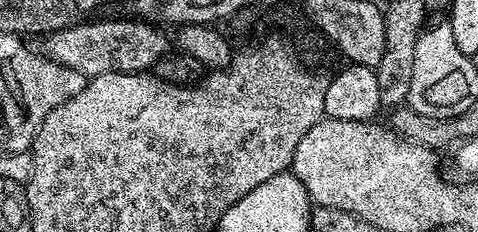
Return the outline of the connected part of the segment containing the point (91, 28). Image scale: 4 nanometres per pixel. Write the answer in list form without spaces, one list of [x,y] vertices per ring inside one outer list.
[[[104,18],[101,22],[77,22],[66,29],[56,30],[55,33],[47,35],[44,48],[47,57],[53,62],[58,62],[72,70],[78,71],[85,76],[95,76],[106,72],[126,72],[127,74],[139,74],[151,71],[152,65],[164,57],[170,50],[170,38],[164,34],[163,29],[149,24],[143,20],[131,20],[127,22],[124,18]]]

